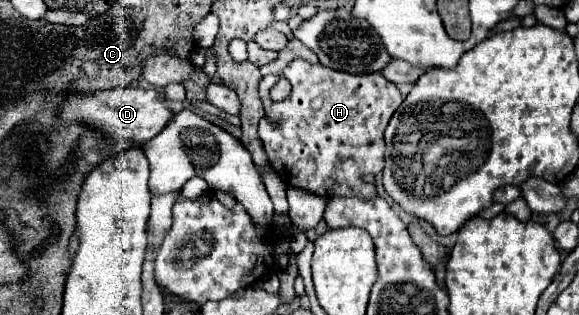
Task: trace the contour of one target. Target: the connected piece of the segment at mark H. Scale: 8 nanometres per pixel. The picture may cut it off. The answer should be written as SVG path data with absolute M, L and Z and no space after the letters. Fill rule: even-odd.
M307 60L289 62L283 76L291 82L291 94L281 102L269 98L271 86L279 80L277 76L263 76L259 82L265 116L257 132L273 170L287 186L303 188L323 198L373 198L375 184L369 188L363 176L379 174L385 166L383 132L403 102L397 86L379 72L349 74L323 64L309 64Z

